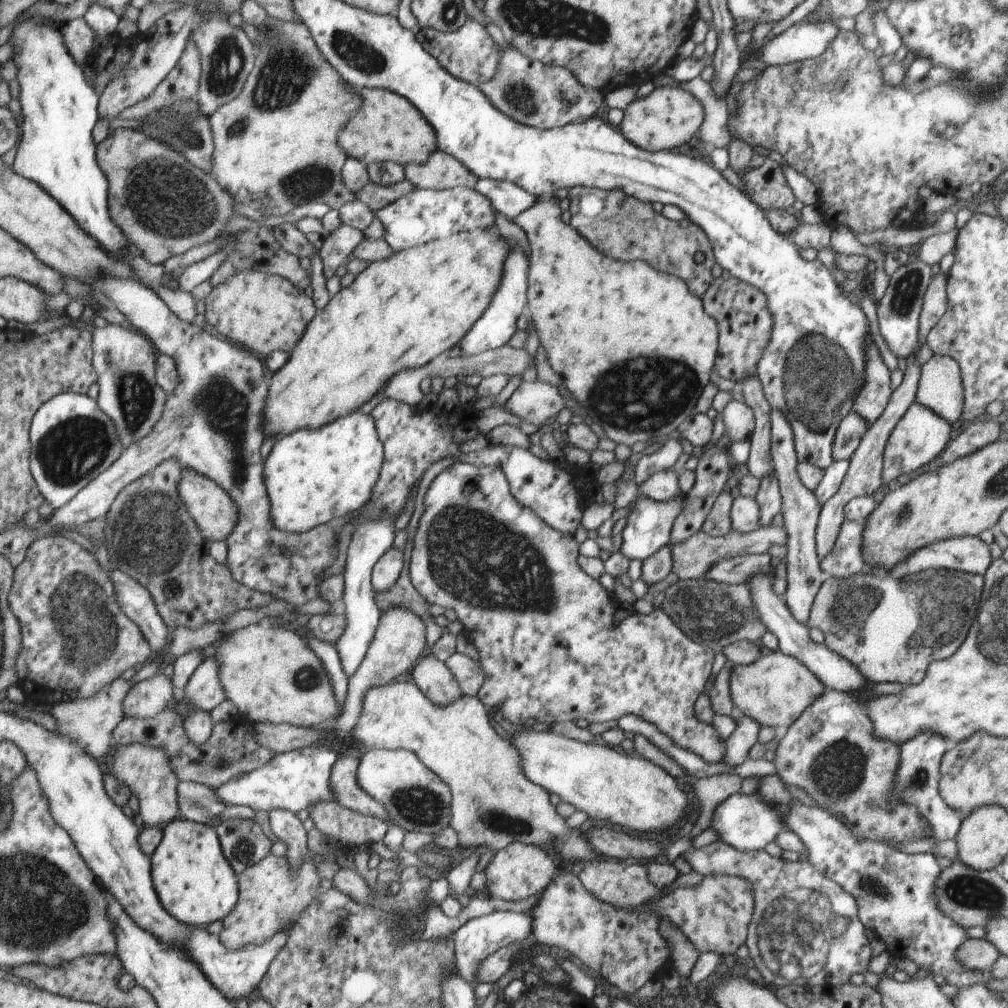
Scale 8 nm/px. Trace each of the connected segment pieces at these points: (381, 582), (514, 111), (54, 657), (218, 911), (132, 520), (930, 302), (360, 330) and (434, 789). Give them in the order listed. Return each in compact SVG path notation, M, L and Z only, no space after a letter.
M389 547L373 565L370 572L372 589L383 592L394 586L395 580L403 568L403 551Z
M509 46L505 52L500 50L498 70L478 88L499 112L519 124L538 129L582 123L593 118L603 100L600 91L583 86L569 70L534 61Z
M44 536L31 545L26 559L16 567L10 607L22 624L22 649L16 671L27 699L42 705L85 700L95 696L129 668L147 663L153 647L144 632L118 603L117 585L101 568L93 552L67 538Z
M182 817L163 830L163 840L151 858L154 885L167 912L179 922L197 928L225 919L238 906L241 888L239 874L227 860L217 830Z
M169 459L131 483L116 496L115 502L106 514L104 528L109 561L151 591L158 611L167 623L181 622L191 626L189 620L217 621L225 618L225 606L233 606L233 612L237 612L243 608L257 610L273 602L275 598L273 595L256 591L235 580L228 564L217 562L209 554L212 541L203 536L178 491L183 477L184 470L180 462L177 459Z
M937 273L930 280L922 296L921 317L919 322L919 336L923 339L930 328L944 315L946 309L946 275Z
M479 228L473 232L465 232L465 234L455 234L451 238L445 240L433 240L409 250L401 250L401 252L391 253L385 260L368 263L367 268L354 276L354 281L348 286L342 286L341 290L315 315L315 318L307 325L301 342L295 346L291 360L287 366L283 366L273 382L271 382L271 392L267 398L267 406L265 406L265 418L263 424L267 424L266 430L271 435L275 434L293 434L301 428L323 428L335 420L339 420L341 416L349 416L351 412L355 412L363 402L371 400L375 394L381 391L381 388L393 378L393 374L401 372L401 370L416 369L433 360L436 356L447 352L453 346L456 346L463 336L467 335L470 328L482 316L482 312L486 310L490 304L491 298L494 296L495 286L497 282L501 283L501 262L505 258L510 246L506 244L499 235L494 236L487 229Z
M403 749L360 751L356 772L358 785L387 811L393 824L404 832L436 834L450 824L450 787L418 759Z

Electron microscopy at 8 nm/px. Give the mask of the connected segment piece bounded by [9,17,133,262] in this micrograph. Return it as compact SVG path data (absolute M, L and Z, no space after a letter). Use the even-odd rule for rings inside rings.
M32 17L17 23L12 30L9 42L12 44L13 49L12 61L18 68L16 78L20 86L19 99L24 114L24 123L21 127L22 137L20 138L17 155L13 163L14 172L18 173L19 176L27 177L42 185L52 197L55 197L63 205L63 208L66 208L71 213L71 216L75 217L75 220L78 220L78 223L81 225L81 228L85 229L85 232L88 232L94 239L97 239L101 243L101 246L106 248L111 255L126 262L126 248L133 244L128 240L120 226L110 215L110 180L99 166L98 145L97 141L93 140L93 128L97 126L100 119L100 94L91 86L87 78L85 78L85 74L83 74L83 65L79 64L78 60L70 53L70 48L67 46L65 37L61 32L61 26L58 27L51 19L46 19L45 17Z

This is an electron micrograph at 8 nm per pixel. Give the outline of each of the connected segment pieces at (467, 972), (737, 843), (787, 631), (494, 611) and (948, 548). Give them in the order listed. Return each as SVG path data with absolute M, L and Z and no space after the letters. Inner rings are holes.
M531 910L523 913L510 911L492 911L487 915L470 919L460 926L453 934L454 942L454 965L456 974L473 988L478 984L475 980L480 962L485 960L490 954L506 947L508 944L524 941L531 938L531 928L533 928L533 917Z
M755 790L751 795L741 795L739 792L721 801L713 809L710 826L719 837L717 840L726 842L734 849L745 852L753 852L763 849L769 842L774 842L778 832L787 829L782 823L782 817L777 815L769 801Z
M766 573L752 575L745 584L750 590L752 609L757 611L760 621L766 626L766 630L772 632L778 640L778 650L790 657L795 657L800 663L806 665L818 680L824 684L827 691L847 693L854 695L854 699L861 705L872 701L875 696L867 690L868 680L860 673L860 670L852 665L845 657L828 649L824 643L815 643L807 635L808 628L794 619L792 612L787 608L785 595L775 592L775 577Z
M456 462L441 470L431 480L423 494L423 513L419 516L415 535L411 540L407 574L409 574L413 588L421 595L421 598L424 598L428 604L437 604L445 609L452 608L456 618L463 625L464 636L475 647L479 655L477 662L484 672L484 681L476 696L487 710L492 707L495 710L501 708L501 717L517 724L523 724L529 718L548 723L575 722L581 718L591 724L591 722L609 722L625 715L633 715L653 724L661 734L667 735L669 740L681 750L686 750L711 764L721 761L726 752L724 742L719 739L712 725L699 721L698 717L693 714L693 702L703 690L705 680L711 670L711 660L713 660L711 647L692 641L677 626L673 626L674 621L660 608L648 614L635 614L632 611L625 615L625 618L616 621L614 612L617 610L617 604L613 604L613 600L603 592L603 588L597 584L597 579L587 576L577 566L575 558L577 558L577 542L569 533L553 530L550 525L546 525L540 518L537 518L531 509L521 504L510 492L509 479L502 469L495 465L478 467L474 464Z
M967 535L964 537L940 540L920 548L911 556L908 556L907 559L896 564L890 571L883 571L883 574L889 574L901 579L905 575L922 571L949 569L983 576L984 572L989 570L989 566L992 562L993 560L991 559L991 555L989 555L988 545L983 543L977 536Z

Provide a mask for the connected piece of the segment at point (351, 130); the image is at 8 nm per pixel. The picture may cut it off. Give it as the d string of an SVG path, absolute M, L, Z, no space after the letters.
M351 84L350 89L353 89L360 96L362 106L354 112L353 118L350 118L350 122L339 133L339 144L345 149L349 158L355 157L355 160L362 161L364 165L391 161L404 167L409 163L415 165L423 164L427 157L437 150L437 134L434 129L431 128L430 123L422 113L405 97L387 89L355 88Z

